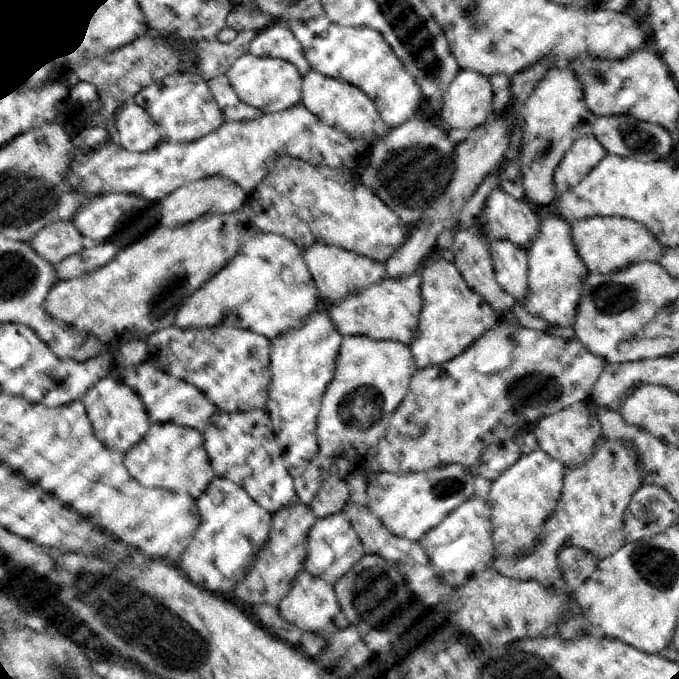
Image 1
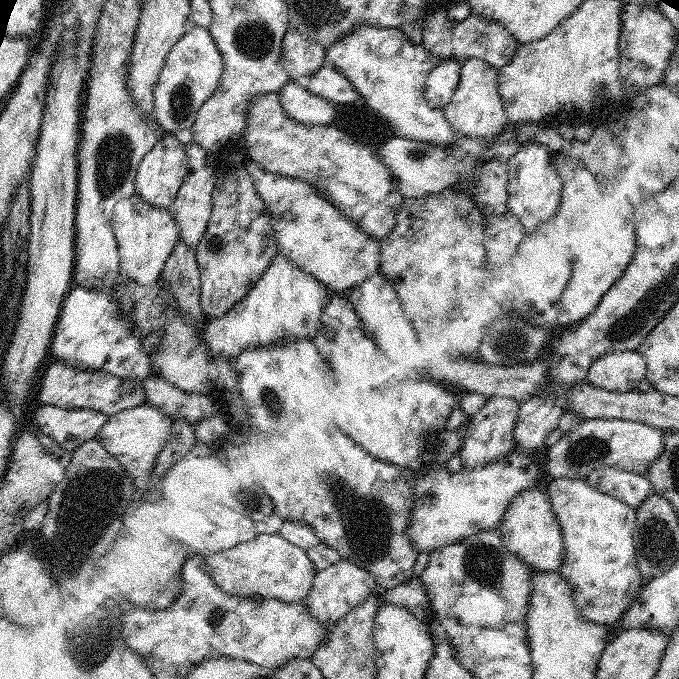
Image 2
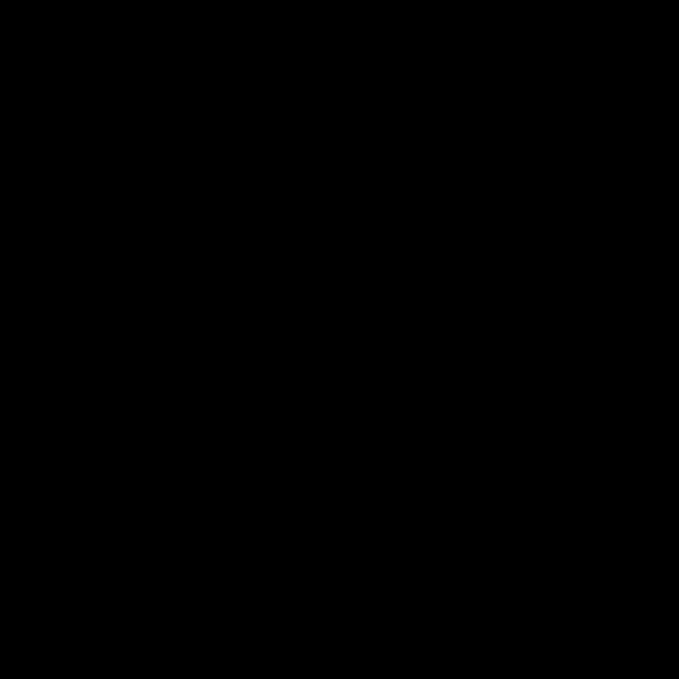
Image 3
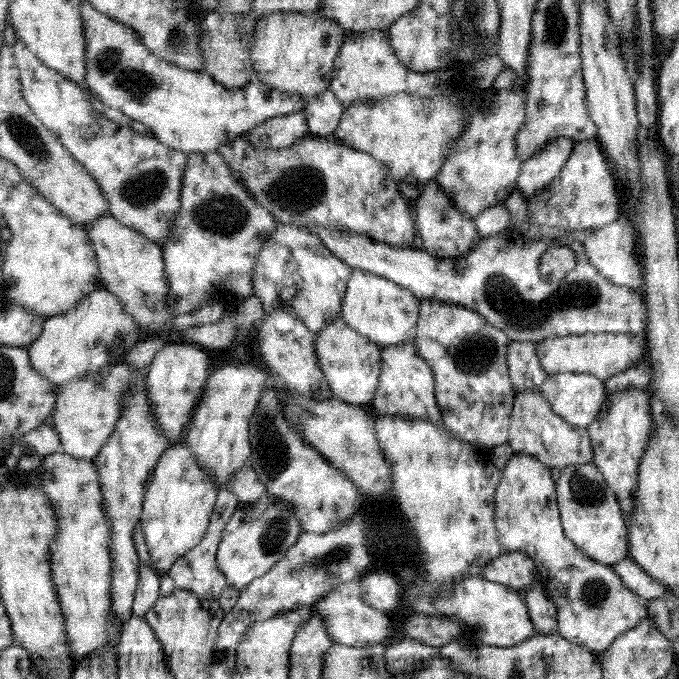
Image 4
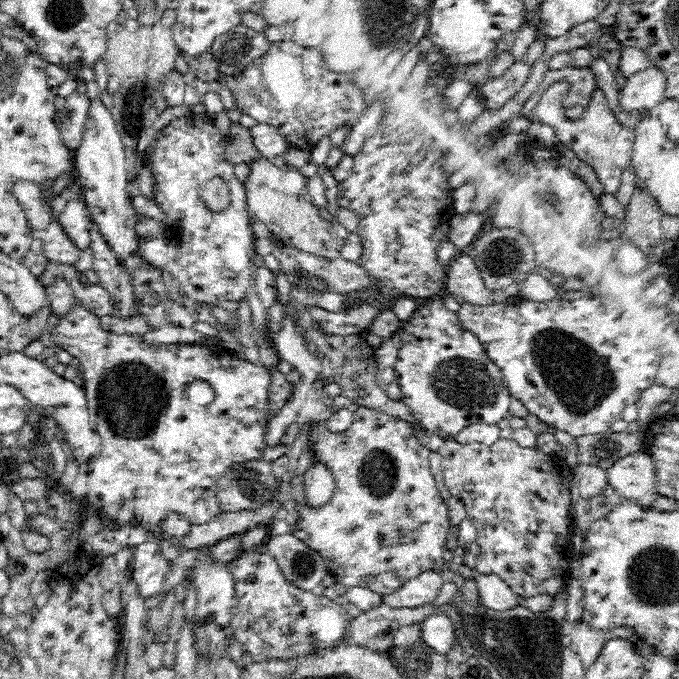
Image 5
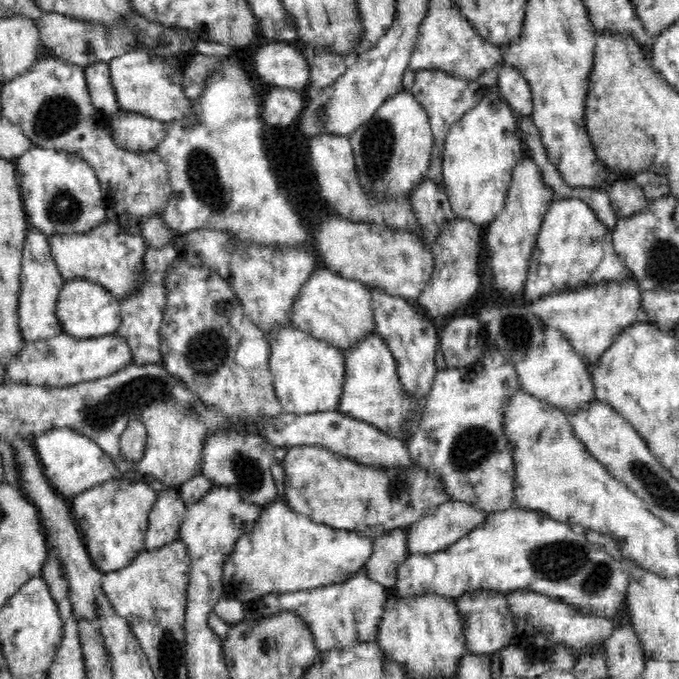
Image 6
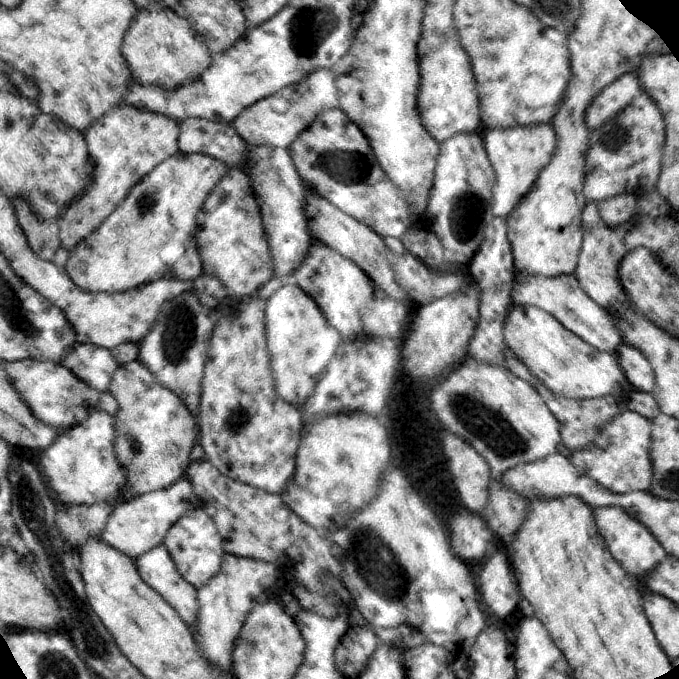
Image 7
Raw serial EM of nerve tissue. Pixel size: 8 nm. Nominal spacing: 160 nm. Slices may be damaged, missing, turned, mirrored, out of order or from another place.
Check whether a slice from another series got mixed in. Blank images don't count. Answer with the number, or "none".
5

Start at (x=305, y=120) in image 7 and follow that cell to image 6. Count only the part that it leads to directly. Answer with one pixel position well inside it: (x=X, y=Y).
(x=450, y=520)

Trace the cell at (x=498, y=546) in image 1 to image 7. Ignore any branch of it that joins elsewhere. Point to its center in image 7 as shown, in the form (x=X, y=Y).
(x=159, y=48)

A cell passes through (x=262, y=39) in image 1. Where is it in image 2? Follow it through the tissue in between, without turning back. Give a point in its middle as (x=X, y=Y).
(x=582, y=192)

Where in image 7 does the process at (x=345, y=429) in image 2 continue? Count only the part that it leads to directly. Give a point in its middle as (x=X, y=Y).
(x=357, y=306)

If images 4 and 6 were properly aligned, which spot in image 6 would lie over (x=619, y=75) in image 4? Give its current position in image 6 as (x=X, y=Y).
(x=107, y=630)

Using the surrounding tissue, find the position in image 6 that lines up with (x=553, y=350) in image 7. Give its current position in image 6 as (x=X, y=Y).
(x=479, y=173)

